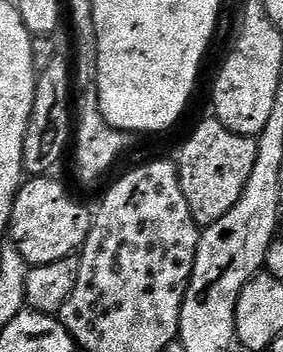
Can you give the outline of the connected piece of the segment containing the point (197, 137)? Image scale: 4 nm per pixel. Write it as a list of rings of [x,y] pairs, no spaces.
[[[208,117],[204,123],[196,125],[195,132],[184,141],[179,151],[177,166],[181,193],[185,193],[185,201],[189,201],[189,213],[193,213],[193,221],[200,228],[221,221],[221,217],[225,217],[225,213],[237,205],[256,161],[257,145],[252,136],[233,133],[214,117]]]

